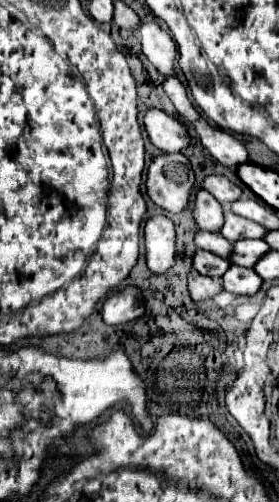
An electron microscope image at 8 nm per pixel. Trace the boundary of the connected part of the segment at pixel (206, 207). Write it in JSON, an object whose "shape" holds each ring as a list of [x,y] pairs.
{"shape":[[[200,189],[196,193],[196,207],[194,207],[194,219],[202,231],[214,231],[218,233],[224,223],[224,209],[222,205],[210,195],[206,189]]]}

